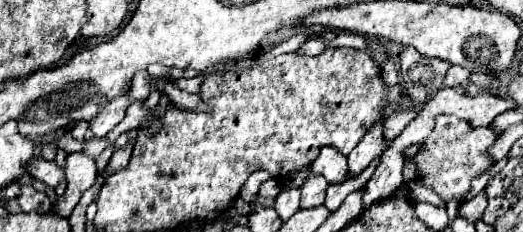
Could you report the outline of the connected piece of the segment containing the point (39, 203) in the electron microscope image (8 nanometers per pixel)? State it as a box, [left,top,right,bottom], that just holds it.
[17,184,51,214]

